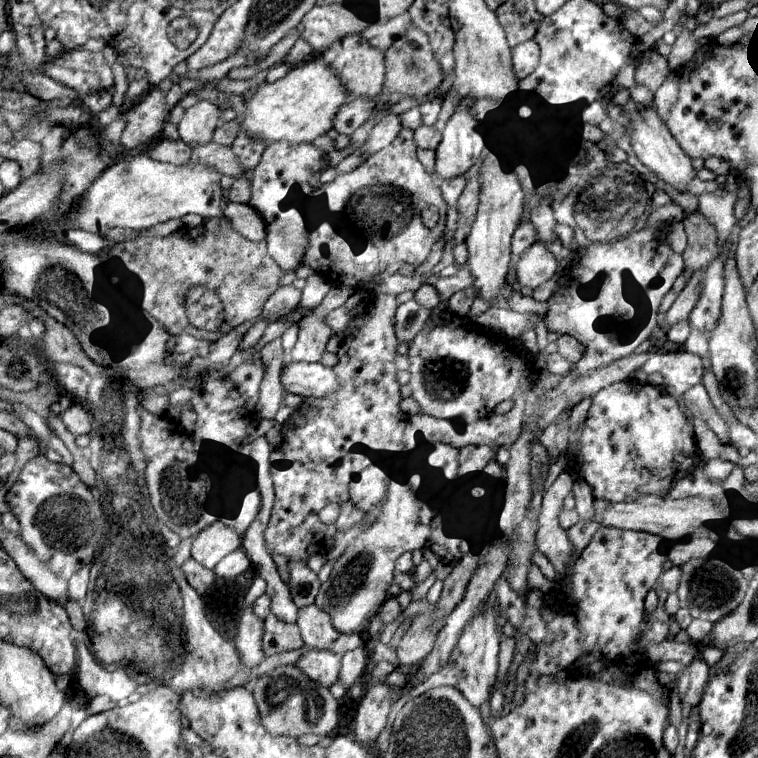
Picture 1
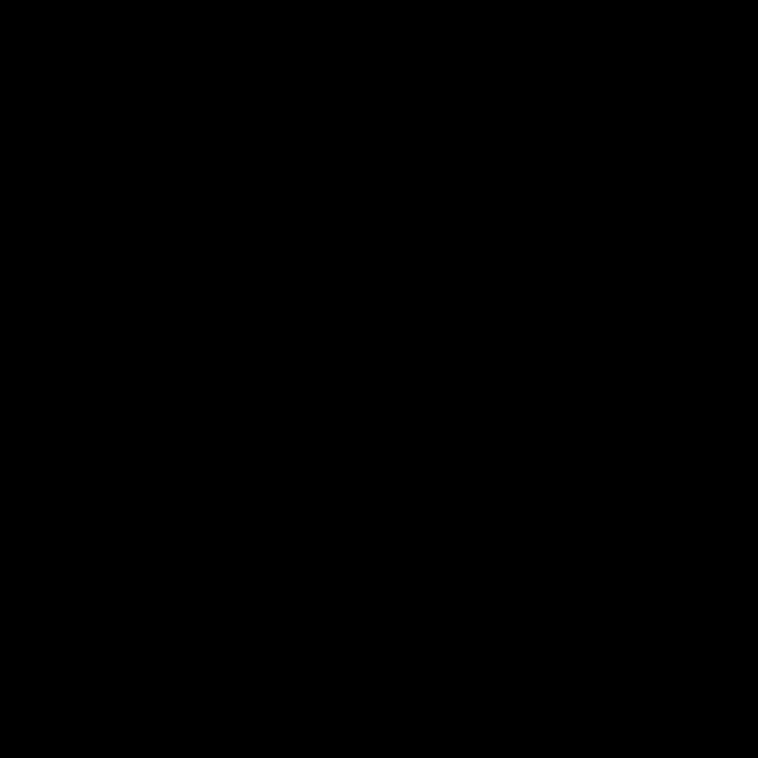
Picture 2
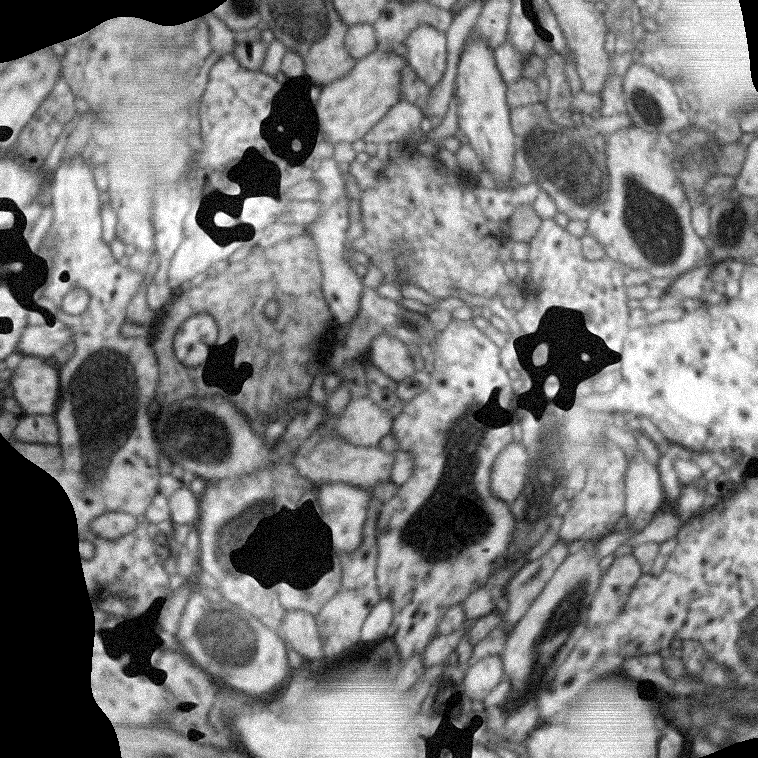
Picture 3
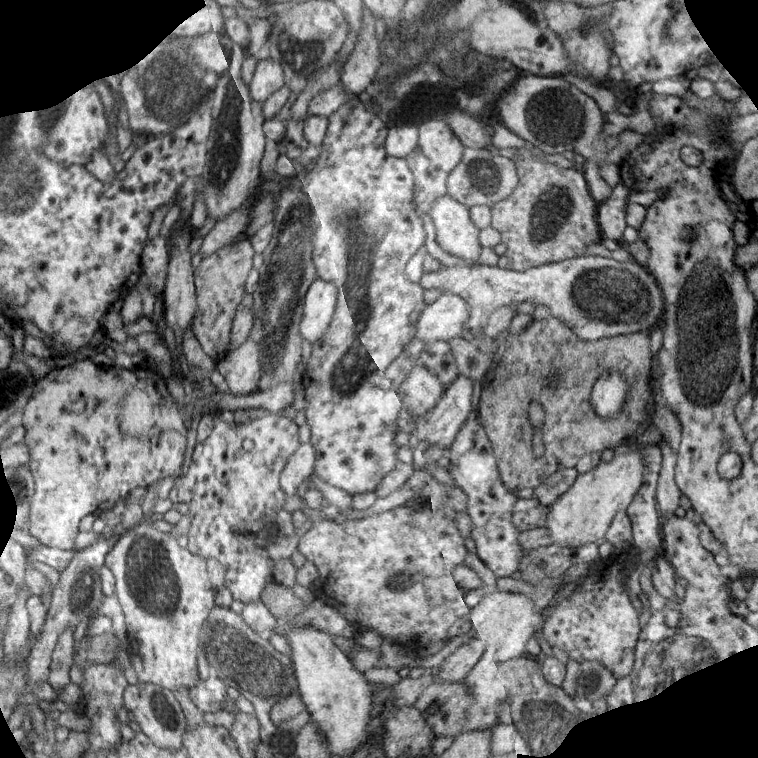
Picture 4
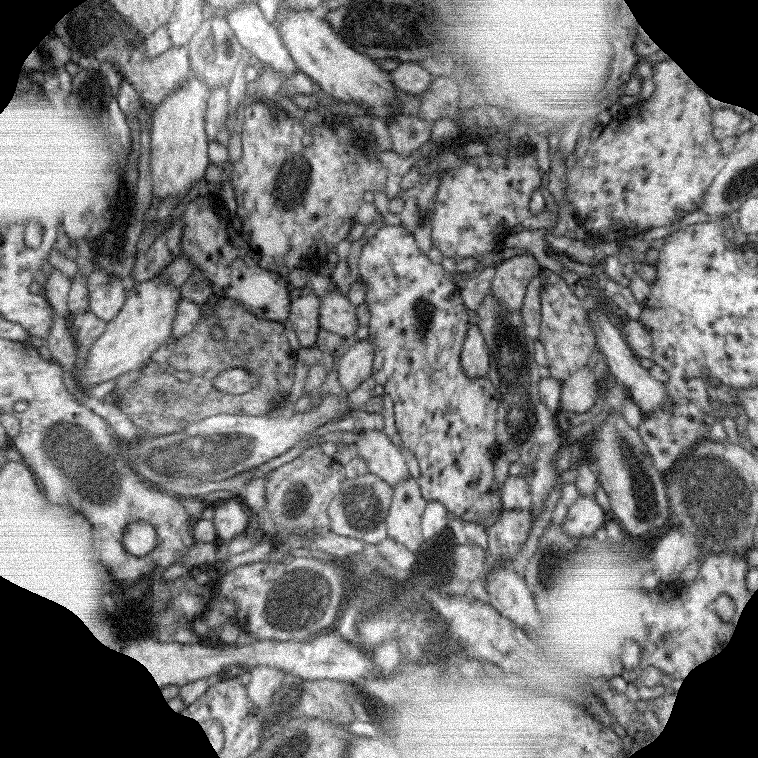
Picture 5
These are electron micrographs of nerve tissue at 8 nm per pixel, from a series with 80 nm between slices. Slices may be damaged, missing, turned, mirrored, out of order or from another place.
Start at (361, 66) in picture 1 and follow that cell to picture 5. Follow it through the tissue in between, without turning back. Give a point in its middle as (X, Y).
(87, 22)

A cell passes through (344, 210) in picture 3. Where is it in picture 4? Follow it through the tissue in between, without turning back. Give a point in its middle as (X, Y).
(494, 535)

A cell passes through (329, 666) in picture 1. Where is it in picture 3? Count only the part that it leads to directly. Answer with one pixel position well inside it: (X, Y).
(482, 678)

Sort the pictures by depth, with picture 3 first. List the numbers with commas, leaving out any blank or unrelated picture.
3, 4, 5, 1

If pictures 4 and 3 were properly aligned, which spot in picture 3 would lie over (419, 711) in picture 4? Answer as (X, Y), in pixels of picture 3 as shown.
(422, 86)

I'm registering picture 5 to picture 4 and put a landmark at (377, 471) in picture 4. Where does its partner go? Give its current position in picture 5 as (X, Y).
(360, 261)

